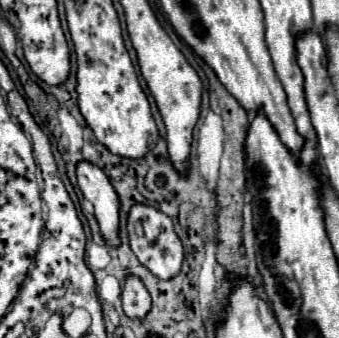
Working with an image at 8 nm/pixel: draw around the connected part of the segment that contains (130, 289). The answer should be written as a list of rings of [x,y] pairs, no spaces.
[[[129,275],[121,293],[123,311],[129,319],[143,319],[151,309],[151,297],[141,279]]]

